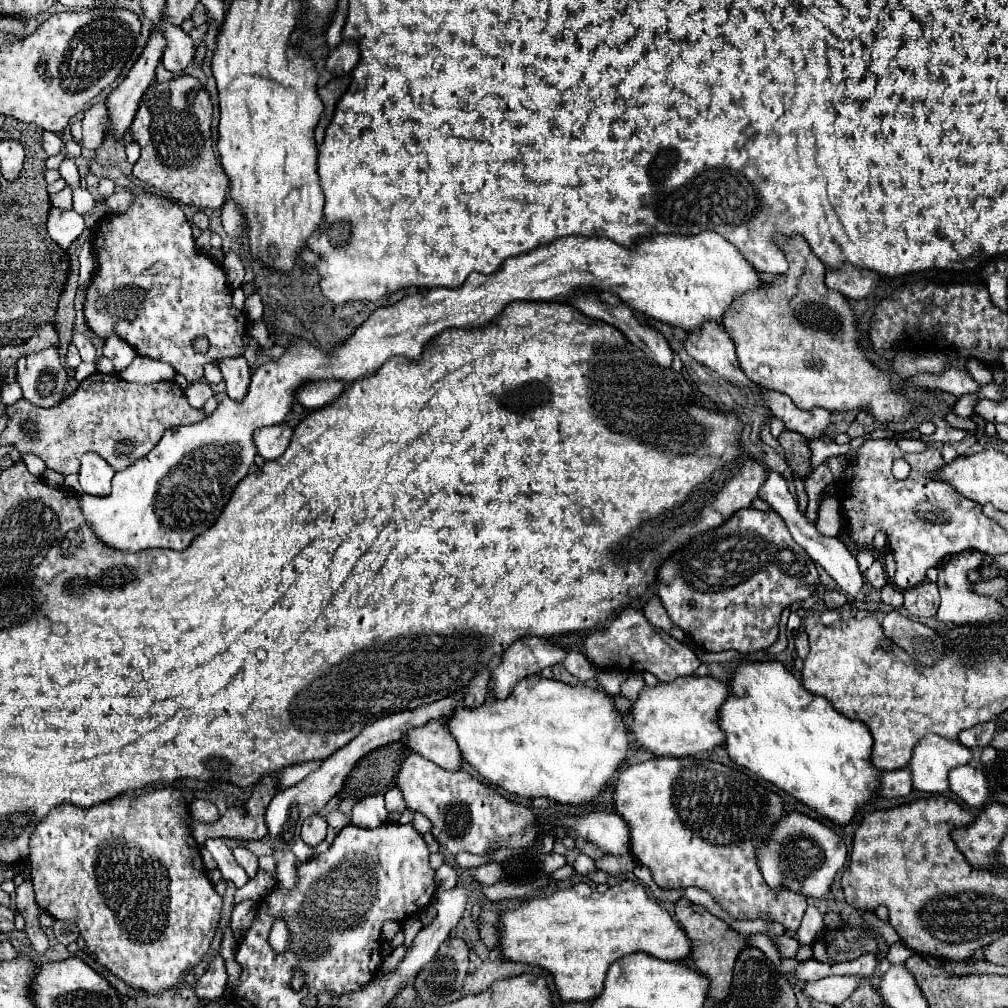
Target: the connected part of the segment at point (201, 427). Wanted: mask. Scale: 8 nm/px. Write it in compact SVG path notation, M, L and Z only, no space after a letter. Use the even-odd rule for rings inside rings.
M703 232L699 236L649 236L647 240L641 240L633 250L621 248L619 244L607 238L585 238L585 236L559 238L549 246L535 248L523 256L505 260L503 266L493 274L471 274L459 288L453 288L453 290L443 286L431 288L423 294L407 296L389 308L377 308L351 336L347 336L329 352L315 348L303 338L291 340L291 344L285 348L279 360L271 360L255 368L249 390L241 402L223 398L219 406L215 408L215 412L209 414L205 420L189 424L189 426L169 428L159 440L159 444L145 458L141 458L133 466L113 476L113 488L109 496L95 498L95 496L81 494L85 518L91 524L93 532L97 532L97 536L105 544L115 546L119 550L139 552L147 548L169 548L169 550L183 552L185 548L191 546L191 542L197 536L201 536L207 528L215 524L215 520L221 516L237 484L249 474L249 468L253 466L253 458L257 456L257 446L253 442L255 430L285 422L287 414L293 410L293 404L297 402L295 394L301 386L305 386L313 378L339 380L339 382L353 384L357 380L363 380L375 374L391 358L421 360L425 348L443 330L483 328L491 324L497 316L501 316L505 306L515 300L567 302L569 296L577 290L601 290L601 292L613 290L629 308L643 312L653 320L677 326L685 330L687 334L691 334L691 332L699 332L705 322L721 324L725 314L733 310L733 302L737 296L743 296L747 292L757 292L763 288L765 288L765 282L759 278L759 272L743 258L743 254L733 244L729 244L723 236L715 232ZM213 482L215 482L215 492L209 492L207 488L213 486Z

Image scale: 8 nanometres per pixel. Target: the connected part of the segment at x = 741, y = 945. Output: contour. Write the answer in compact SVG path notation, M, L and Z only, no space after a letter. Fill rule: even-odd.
M681 898L675 904L675 916L677 922L683 926L683 930L687 932L687 936L693 940L693 952L691 956L695 958L695 968L709 976L711 986L709 986L709 996L713 998L725 998L729 992L729 986L733 980L733 966L737 956L749 946L749 938L739 934L737 930L733 930L729 924L725 924L721 918L713 916L705 906L693 904L687 898Z

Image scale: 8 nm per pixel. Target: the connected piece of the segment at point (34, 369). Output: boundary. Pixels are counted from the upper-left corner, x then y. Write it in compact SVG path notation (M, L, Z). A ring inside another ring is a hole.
M59 344L21 356L17 360L17 382L23 388L23 398L31 404L41 408L57 406L69 382L69 374L61 364Z

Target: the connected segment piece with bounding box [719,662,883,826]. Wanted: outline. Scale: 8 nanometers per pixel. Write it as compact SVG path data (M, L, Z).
M741 662L731 680L731 696L719 710L721 730L727 736L725 748L733 762L759 774L799 802L839 826L847 826L853 816L877 796L883 770L871 762L873 736L861 720L839 714L825 698L803 688L801 680L789 674L779 662Z

